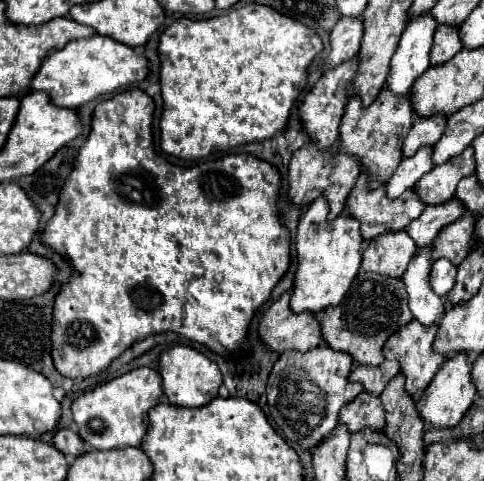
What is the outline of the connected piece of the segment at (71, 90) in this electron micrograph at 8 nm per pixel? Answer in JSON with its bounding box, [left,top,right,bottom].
[32,36,148,108]

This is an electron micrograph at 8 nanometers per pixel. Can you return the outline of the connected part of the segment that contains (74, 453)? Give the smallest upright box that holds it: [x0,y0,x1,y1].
[54,430,84,460]

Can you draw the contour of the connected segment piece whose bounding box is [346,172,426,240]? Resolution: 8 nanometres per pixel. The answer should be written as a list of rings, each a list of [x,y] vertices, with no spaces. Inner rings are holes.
[[[362,172],[362,174],[358,176],[356,184],[354,184],[354,190],[350,192],[350,196],[348,196],[348,200],[346,200],[348,214],[360,220],[360,228],[362,228],[364,240],[376,238],[376,236],[380,236],[384,230],[402,230],[402,228],[406,228],[406,224],[410,224],[412,220],[416,220],[416,218],[424,212],[426,204],[422,204],[420,196],[418,196],[418,192],[416,192],[414,188],[408,188],[402,196],[398,196],[396,200],[390,200],[390,198],[386,196],[386,184],[378,186],[376,190],[368,190],[366,184],[370,184],[370,182],[366,182],[366,180],[368,180],[368,174]]]

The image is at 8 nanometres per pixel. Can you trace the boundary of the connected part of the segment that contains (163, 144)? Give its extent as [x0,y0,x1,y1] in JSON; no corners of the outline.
[160,4,324,160]

